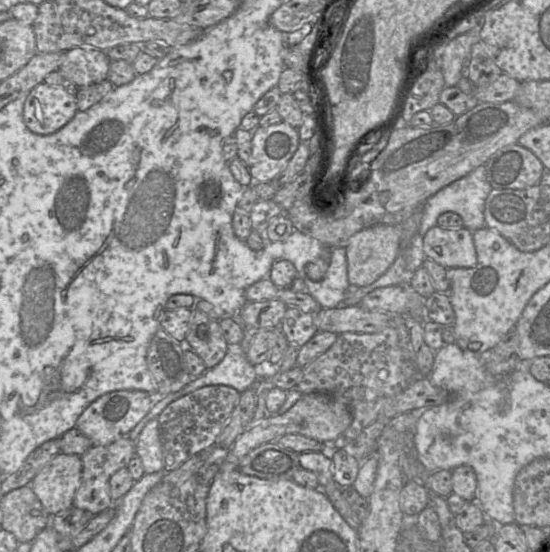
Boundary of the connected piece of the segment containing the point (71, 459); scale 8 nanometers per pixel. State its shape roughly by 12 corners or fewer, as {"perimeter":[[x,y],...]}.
{"perimeter":[[59,453],[29,486],[56,515],[73,506],[81,457]]}

